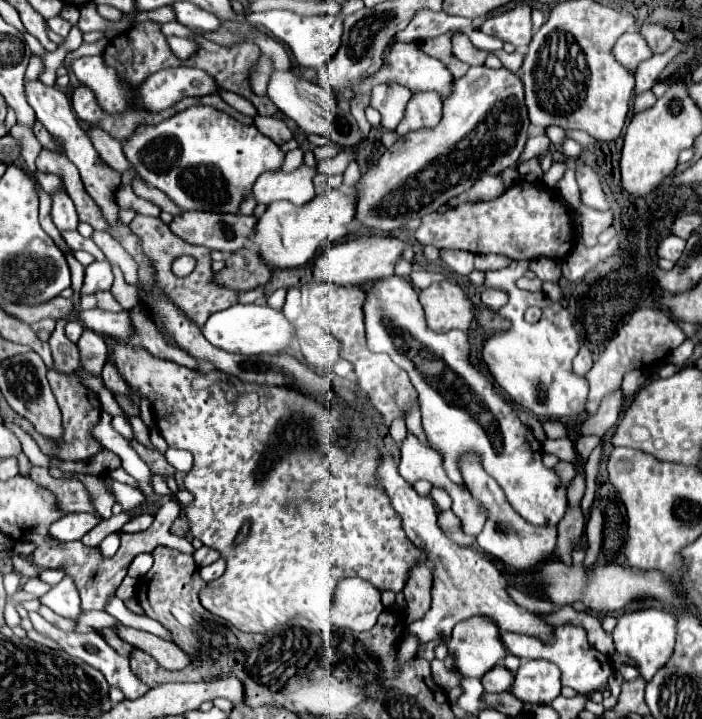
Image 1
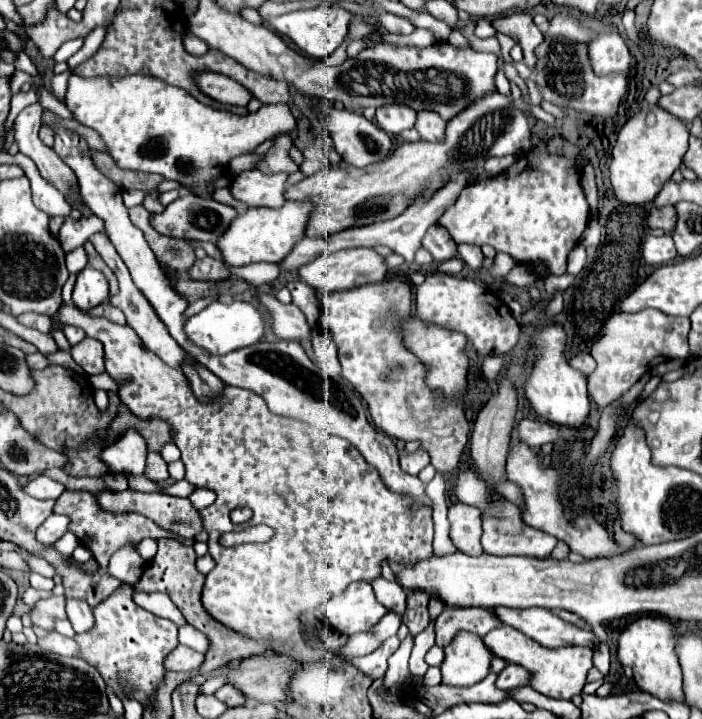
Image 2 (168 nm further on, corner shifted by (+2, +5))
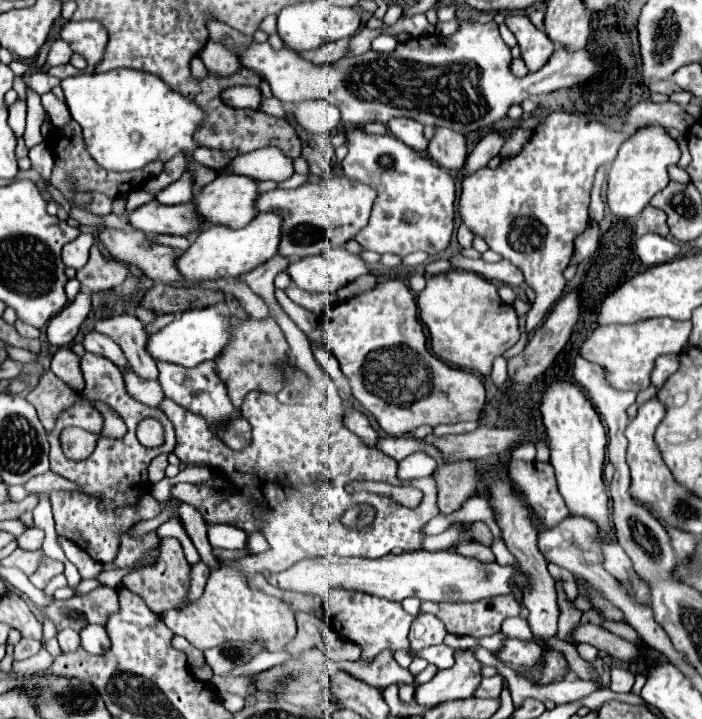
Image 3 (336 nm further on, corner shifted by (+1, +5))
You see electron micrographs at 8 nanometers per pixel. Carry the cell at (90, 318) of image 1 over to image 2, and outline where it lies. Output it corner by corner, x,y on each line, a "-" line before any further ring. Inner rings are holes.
95,233
89,241
91,241
93,247
97,249
97,253
103,257
103,261
113,269
113,273
115,273
119,281
119,293
109,299
113,299
113,305
117,305
117,308
123,311
123,315
125,315
125,319
127,319
127,325
143,339
143,343
147,345
147,349
151,349
153,353
157,353
167,365
171,365
171,367
175,367
175,369
179,369
179,365
181,365
183,361
193,361
193,359
177,345
177,341
169,335
169,331
165,329
165,325
163,325
163,323
159,321
159,317
155,315
155,311
153,311
153,307
149,305
149,301
147,301
147,299
139,293
139,289
133,285
131,275
127,267
125,267
123,259
121,259
119,253
115,251
115,247
113,247
111,241
107,239
107,235
105,235
105,233

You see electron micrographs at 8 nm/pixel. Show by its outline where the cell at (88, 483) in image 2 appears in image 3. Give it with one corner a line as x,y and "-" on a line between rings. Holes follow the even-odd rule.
48,471
48,473
42,473
42,475
32,477
32,479
24,485
24,489
26,489
28,493
50,493
50,491
54,491
54,489
74,491
74,489
78,489
78,487
76,487
74,483
70,483
68,479
64,479
64,477
60,477
60,475
52,473
52,471

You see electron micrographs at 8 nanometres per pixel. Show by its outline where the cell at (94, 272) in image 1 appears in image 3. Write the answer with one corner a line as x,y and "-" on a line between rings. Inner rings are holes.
80,293
72,303
68,303
64,307
64,311
60,311
48,323
48,327
46,327
48,343
54,347
68,347
74,341
74,337
76,337
82,321
86,319
88,311
90,311
90,295

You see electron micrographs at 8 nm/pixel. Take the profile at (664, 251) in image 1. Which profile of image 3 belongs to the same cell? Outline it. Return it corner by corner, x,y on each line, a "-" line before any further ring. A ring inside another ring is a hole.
646,233
644,237
638,237
634,241
634,249
644,265
668,263
682,255
682,249
674,241
656,233

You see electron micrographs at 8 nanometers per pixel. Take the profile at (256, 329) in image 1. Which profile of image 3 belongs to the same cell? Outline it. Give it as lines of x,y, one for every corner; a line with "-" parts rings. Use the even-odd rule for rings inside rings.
216,307
206,309
190,309
184,311
180,317
176,317
172,323
168,323
158,333
152,333
148,337
148,353
156,361
166,361
182,367
196,367
208,359
216,359
220,351
230,341
230,315
222,315
216,311

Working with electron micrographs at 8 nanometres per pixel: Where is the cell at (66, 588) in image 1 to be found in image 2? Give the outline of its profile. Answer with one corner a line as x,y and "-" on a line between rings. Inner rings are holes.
67,599
67,617
75,629
75,633
85,633
93,627
93,611
81,599

